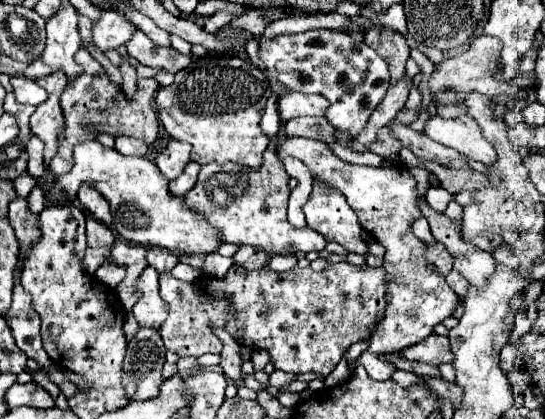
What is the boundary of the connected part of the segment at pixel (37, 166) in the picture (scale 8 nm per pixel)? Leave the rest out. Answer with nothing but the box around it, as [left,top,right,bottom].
[24,134,44,176]

